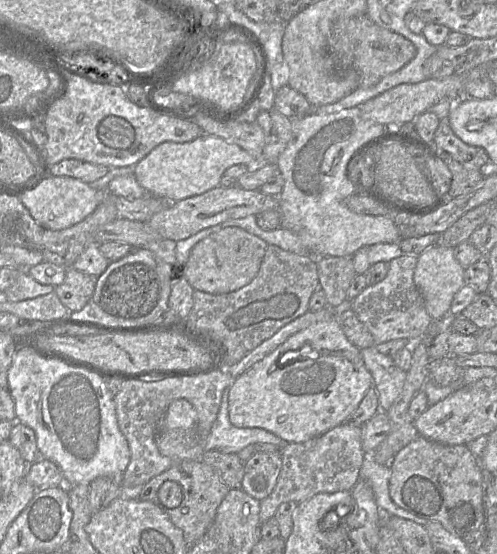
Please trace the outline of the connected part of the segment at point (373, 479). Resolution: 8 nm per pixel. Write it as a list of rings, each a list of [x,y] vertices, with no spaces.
[[[366,454],[360,468],[360,478],[371,487],[375,501],[384,517],[398,516],[413,521],[421,526],[429,523],[429,520],[418,517],[393,502],[389,494],[389,480],[391,468],[389,465],[378,464],[372,454]]]

